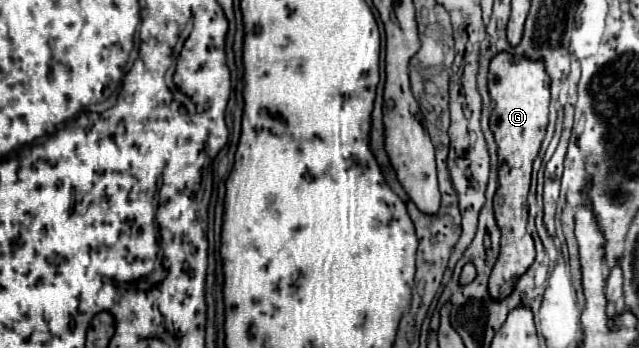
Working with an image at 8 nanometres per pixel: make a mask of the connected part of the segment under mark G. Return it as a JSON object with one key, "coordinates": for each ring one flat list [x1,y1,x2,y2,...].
{"coordinates":[[501,52,489,64,489,94,495,102,489,126,497,142,497,158,499,158,499,188,493,196,495,220,501,230,501,254,493,272,489,276,489,296,493,300,507,298,513,292,519,276,527,272,527,268,535,260,535,244,531,234,525,230,527,226,527,192,531,182,531,166,541,148,547,128,547,112,549,112,549,76,543,68,543,62,537,60,515,60,515,56]]}

